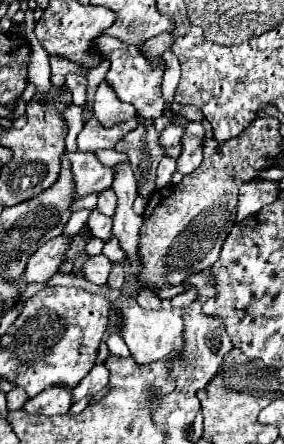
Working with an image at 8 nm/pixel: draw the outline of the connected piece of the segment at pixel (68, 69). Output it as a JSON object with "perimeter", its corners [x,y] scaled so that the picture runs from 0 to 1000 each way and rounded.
{"perimeter":[[[173,126],[180,135],[180,189],[187,194],[222,194],[229,189],[229,171],[250,164],[303,169],[310,155],[271,140],[250,140],[236,131],[208,131],[208,126]]]}

